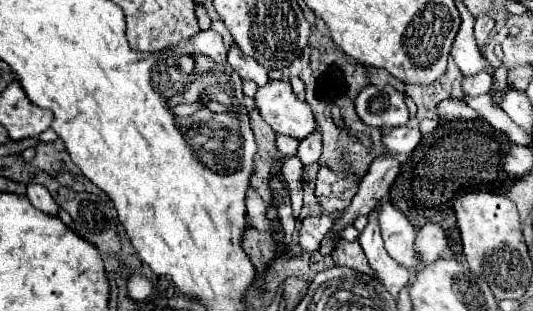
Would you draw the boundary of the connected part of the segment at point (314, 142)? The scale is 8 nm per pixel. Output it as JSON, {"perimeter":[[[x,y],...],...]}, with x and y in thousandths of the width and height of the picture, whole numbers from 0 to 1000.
{"perimeter":[[[585,424],[578,444],[563,450],[559,463],[559,508],[563,521],[574,534],[574,527],[585,527],[600,508],[600,489],[604,489],[604,437],[600,424]]]}

